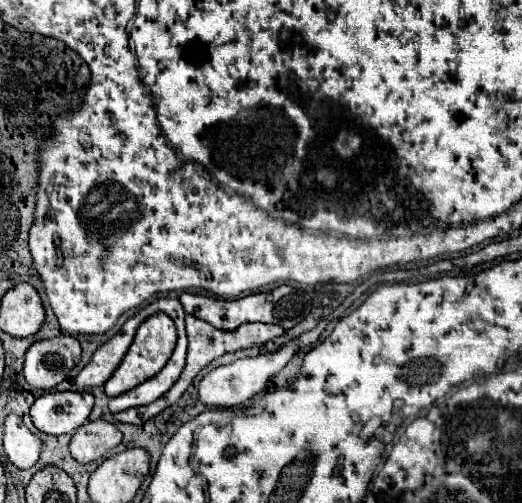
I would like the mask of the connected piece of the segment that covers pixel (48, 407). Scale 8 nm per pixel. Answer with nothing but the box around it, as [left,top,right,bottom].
[30,391,94,435]

